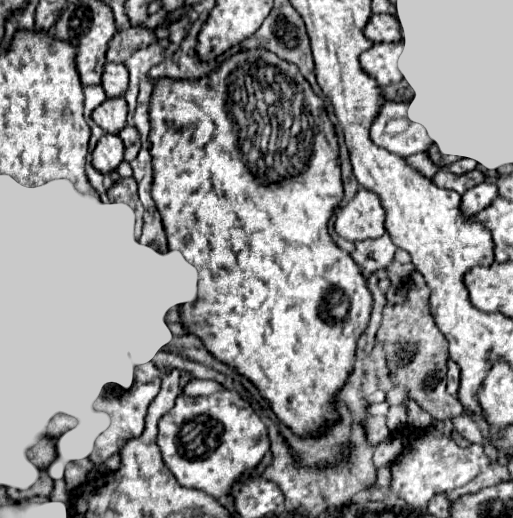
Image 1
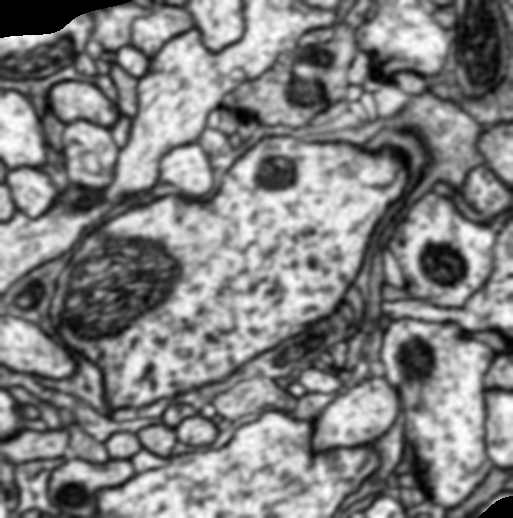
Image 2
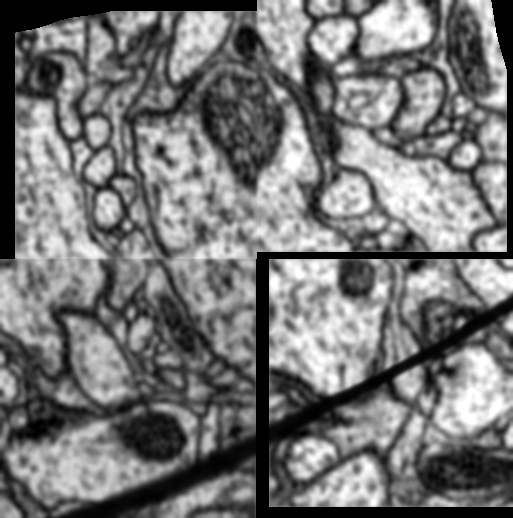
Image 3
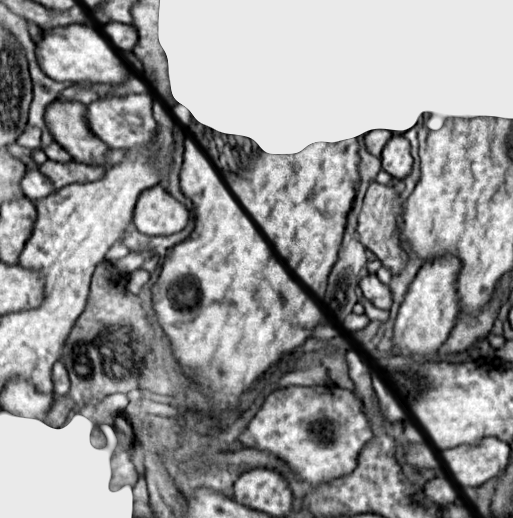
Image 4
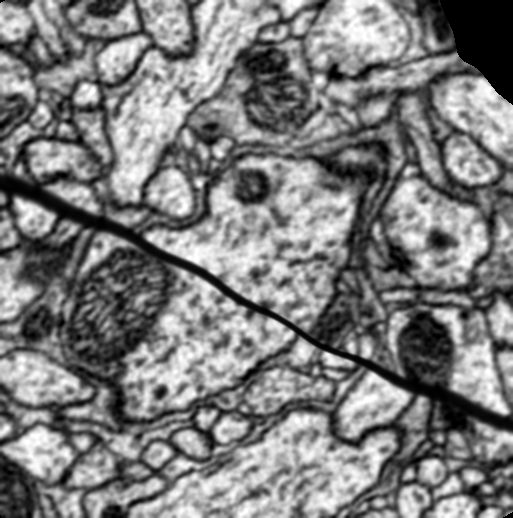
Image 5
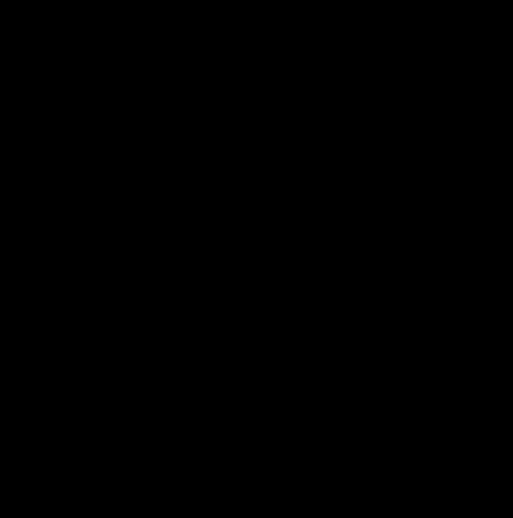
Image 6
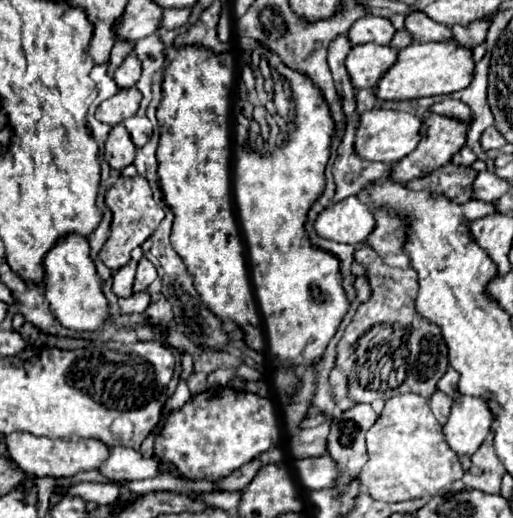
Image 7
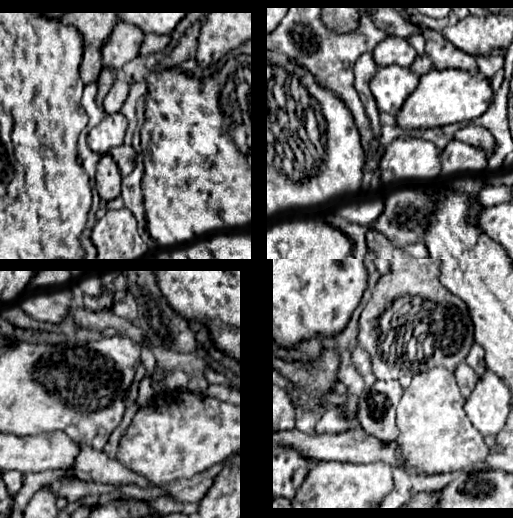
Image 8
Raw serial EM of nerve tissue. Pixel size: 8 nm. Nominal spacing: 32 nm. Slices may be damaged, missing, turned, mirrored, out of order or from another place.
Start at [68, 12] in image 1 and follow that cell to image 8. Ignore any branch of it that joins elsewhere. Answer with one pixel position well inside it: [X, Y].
[95, 20]

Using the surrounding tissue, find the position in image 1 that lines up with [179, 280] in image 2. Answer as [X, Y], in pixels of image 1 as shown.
[258, 179]

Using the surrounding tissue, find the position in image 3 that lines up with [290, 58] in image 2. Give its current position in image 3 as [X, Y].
[475, 310]

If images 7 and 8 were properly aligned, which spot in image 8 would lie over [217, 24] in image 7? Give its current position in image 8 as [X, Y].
[196, 51]

